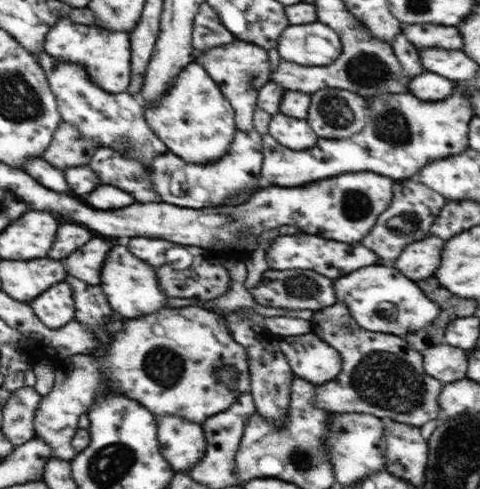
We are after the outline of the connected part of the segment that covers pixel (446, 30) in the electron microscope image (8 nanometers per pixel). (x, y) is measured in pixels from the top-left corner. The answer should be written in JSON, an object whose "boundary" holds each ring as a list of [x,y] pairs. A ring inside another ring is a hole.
{"boundary":[[[407,25],[402,27],[405,37],[415,47],[441,47],[441,49],[463,49],[463,39],[457,27],[443,25]]]}

